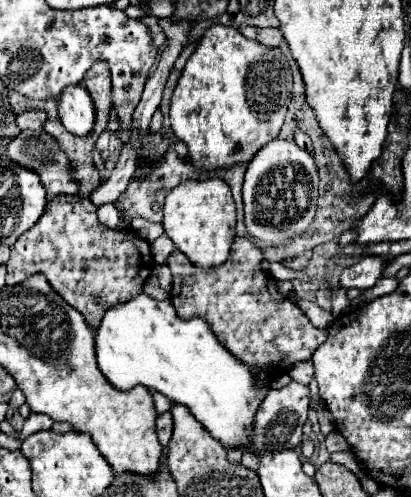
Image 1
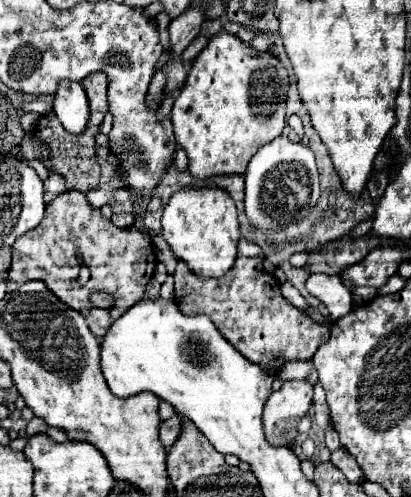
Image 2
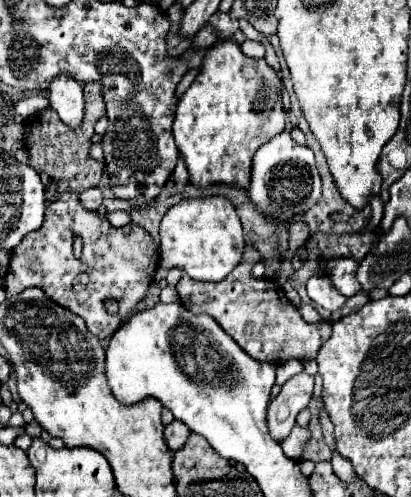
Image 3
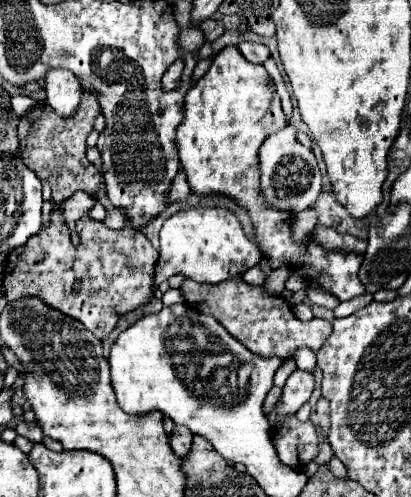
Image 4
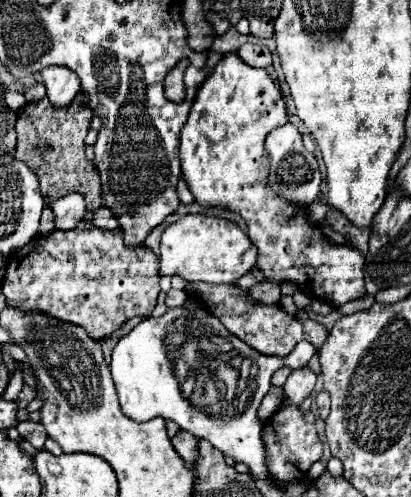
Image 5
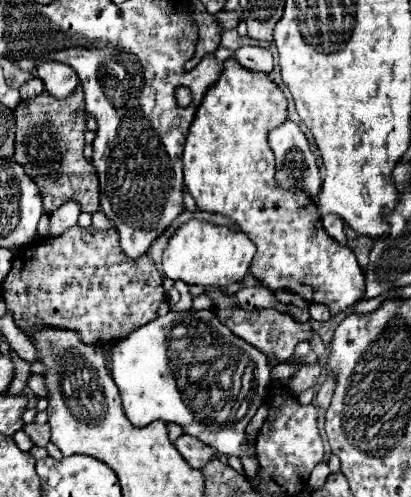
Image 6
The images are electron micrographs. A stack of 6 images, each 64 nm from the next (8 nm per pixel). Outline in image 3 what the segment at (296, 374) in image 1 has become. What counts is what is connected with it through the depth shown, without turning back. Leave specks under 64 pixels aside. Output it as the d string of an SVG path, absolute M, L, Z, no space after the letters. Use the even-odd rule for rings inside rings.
M288 360L288 362L280 364L276 370L276 384L282 386L286 380L296 376L298 372L304 372L304 364L300 360Z

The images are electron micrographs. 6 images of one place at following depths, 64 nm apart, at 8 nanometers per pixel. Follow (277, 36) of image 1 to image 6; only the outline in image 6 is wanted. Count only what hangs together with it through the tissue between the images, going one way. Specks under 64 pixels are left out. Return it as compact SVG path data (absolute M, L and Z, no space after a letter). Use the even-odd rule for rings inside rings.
M242 46L236 50L234 58L248 70L256 70L256 72L270 72L272 70L272 54L268 48Z

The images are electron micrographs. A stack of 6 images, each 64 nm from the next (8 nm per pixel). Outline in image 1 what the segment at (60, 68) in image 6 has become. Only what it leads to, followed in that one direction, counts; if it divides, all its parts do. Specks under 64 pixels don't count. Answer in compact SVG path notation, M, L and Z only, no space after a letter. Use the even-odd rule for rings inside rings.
M68 86L58 102L62 126L74 136L88 136L96 124L96 108L84 86Z

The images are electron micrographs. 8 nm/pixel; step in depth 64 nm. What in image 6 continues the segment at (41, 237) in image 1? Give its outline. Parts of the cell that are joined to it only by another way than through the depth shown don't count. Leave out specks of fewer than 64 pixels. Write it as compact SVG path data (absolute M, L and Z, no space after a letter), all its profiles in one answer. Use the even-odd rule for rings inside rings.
M72 226L60 236L28 244L14 254L12 270L2 282L2 300L8 310L14 310L14 322L18 328L20 324L52 324L76 330L82 340L100 346L114 338L124 338L140 324L154 320L162 296L162 276L150 254L142 254L136 260L128 258L120 248L116 228L96 230L92 226Z

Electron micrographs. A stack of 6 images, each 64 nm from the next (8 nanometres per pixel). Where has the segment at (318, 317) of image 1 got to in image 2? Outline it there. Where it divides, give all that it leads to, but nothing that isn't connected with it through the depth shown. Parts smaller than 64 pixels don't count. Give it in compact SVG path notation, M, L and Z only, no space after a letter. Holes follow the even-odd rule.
M286 281L281 285L282 296L288 300L288 302L292 302L296 308L300 308L300 310L304 310L304 312L308 312L310 310L310 304L304 300L304 296L290 284L290 282Z

